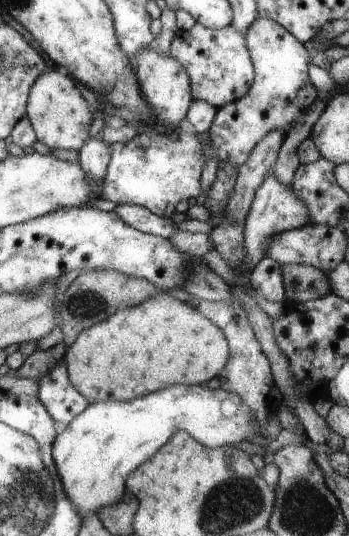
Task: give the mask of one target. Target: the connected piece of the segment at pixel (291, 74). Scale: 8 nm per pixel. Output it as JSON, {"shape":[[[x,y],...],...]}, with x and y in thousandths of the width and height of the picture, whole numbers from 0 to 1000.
{"shape":[[[742,32],[699,63],[731,132],[728,155],[711,175],[622,201],[596,243],[613,276],[610,291],[625,297],[625,306],[636,299],[665,299],[682,313],[705,306],[716,284],[728,284],[728,272],[745,269],[745,261],[779,243],[814,243],[825,250],[842,224],[883,205],[920,175],[888,151],[883,123],[891,110],[871,80],[819,52],[774,34]]]}

